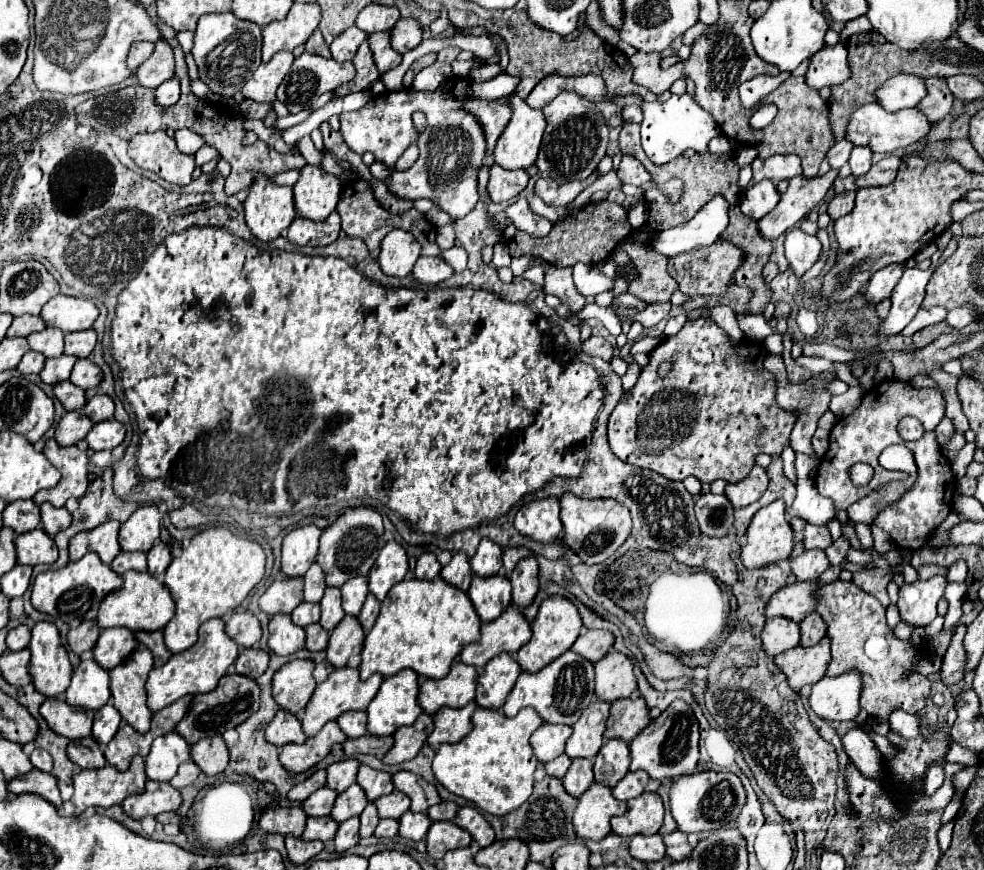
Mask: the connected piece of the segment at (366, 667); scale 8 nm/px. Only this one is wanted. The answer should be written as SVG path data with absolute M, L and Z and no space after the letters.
M436 577L434 581L420 581L420 579L400 581L388 591L388 603L386 599L382 601L382 609L376 619L376 625L366 635L364 649L362 649L360 677L368 679L372 673L382 673L384 677L390 677L410 667L418 675L424 675L430 679L442 679L448 675L450 665L456 659L456 655L462 651L462 647L478 641L480 627L482 627L482 621L478 621L478 613L474 613L474 605L470 605L468 593L446 583L442 577Z

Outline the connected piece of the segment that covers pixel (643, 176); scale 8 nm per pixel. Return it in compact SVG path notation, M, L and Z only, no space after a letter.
M630 155L622 157L622 163L618 167L618 177L622 183L630 183L630 185L638 185L638 187L652 181L650 173L642 167L642 163Z

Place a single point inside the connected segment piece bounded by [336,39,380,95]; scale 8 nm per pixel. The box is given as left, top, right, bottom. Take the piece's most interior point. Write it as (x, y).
(366, 72)

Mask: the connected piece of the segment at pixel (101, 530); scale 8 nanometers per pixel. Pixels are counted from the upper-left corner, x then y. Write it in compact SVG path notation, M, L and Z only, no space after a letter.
M106 521L90 531L82 531L70 539L70 559L76 561L88 551L96 551L100 559L110 565L112 559L120 553L118 545L118 521Z

